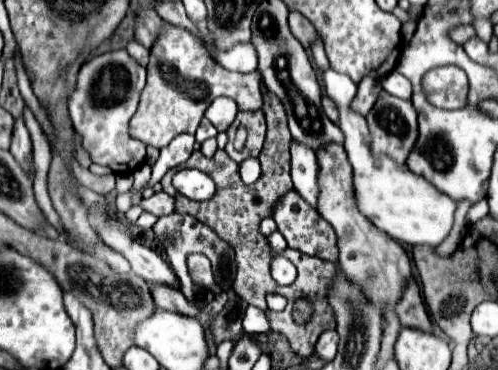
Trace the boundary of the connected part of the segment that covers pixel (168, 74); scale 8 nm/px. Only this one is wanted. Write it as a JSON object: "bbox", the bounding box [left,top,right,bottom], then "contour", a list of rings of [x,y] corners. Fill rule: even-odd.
{"bbox":[129,23,261,147],"contour":[[[165,23],[151,47],[147,65],[147,85],[141,93],[137,113],[129,123],[129,135],[151,147],[165,147],[181,133],[195,133],[205,109],[215,97],[231,97],[239,111],[255,111],[261,107],[261,73],[231,73],[219,67],[203,49],[199,37],[191,31]]]}

